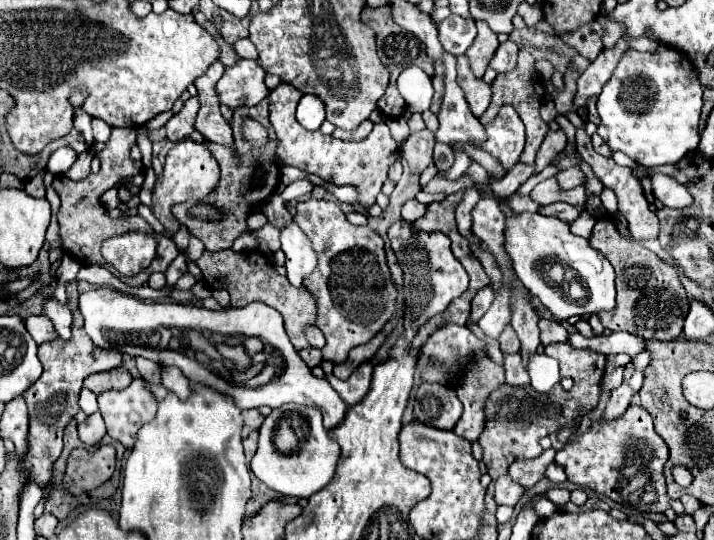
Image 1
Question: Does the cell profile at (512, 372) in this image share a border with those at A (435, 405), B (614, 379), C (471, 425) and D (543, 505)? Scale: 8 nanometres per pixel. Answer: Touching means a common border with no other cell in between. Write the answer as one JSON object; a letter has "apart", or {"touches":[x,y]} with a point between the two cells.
{"A":"apart","B":"apart","C":{"touches":[503,373]},"D":"apart"}

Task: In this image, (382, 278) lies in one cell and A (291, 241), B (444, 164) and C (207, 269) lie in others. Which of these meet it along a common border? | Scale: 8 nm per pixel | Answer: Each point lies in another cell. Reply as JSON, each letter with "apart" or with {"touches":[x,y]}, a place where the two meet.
{"A":{"touches":[311,246]},"B":"apart","C":{"touches":[315,302]}}

